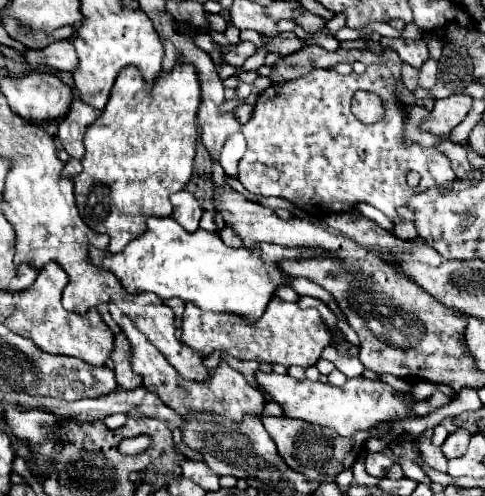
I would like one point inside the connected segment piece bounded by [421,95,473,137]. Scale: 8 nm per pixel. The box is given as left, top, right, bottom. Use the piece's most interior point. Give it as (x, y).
(449, 112)

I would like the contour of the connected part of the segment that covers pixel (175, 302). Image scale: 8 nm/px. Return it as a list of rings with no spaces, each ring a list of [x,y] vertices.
[[[167,299],[167,301],[163,301],[167,307],[171,307],[173,309],[173,313],[175,313],[175,327],[177,329],[181,329],[181,315],[183,315],[183,307],[185,307],[185,301],[181,301],[181,299]]]

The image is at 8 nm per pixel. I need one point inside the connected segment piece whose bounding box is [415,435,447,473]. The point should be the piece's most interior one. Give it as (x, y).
(433, 456)

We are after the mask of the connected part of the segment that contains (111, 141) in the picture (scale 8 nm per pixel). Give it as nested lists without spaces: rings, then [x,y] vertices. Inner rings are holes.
[[[181,57],[177,61],[171,71],[161,71],[149,89],[137,67],[125,67],[97,123],[85,133],[83,171],[73,179],[75,201],[83,221],[109,235],[111,253],[137,239],[147,229],[147,217],[171,215],[169,195],[191,179],[201,85],[195,65]]]

